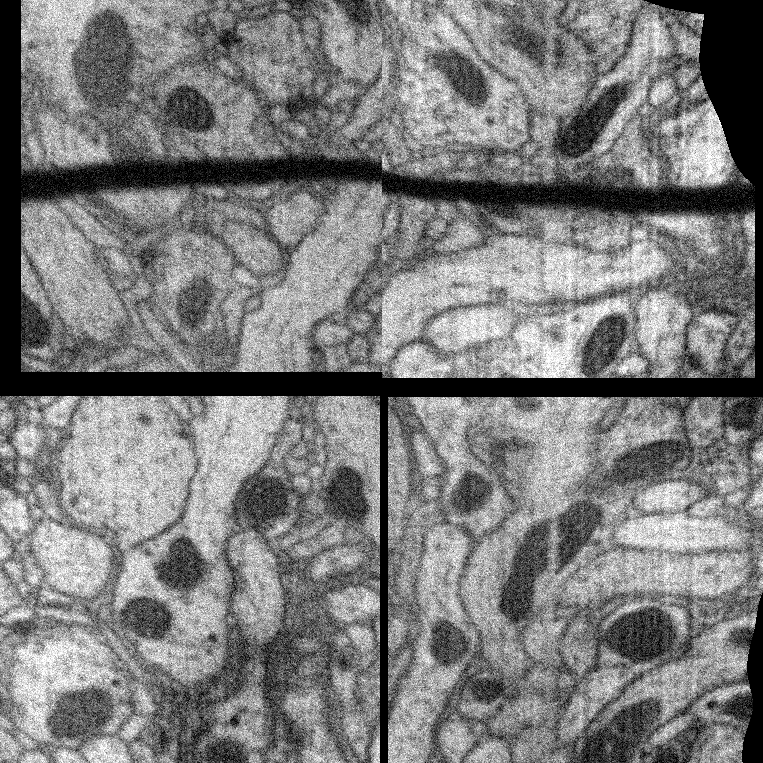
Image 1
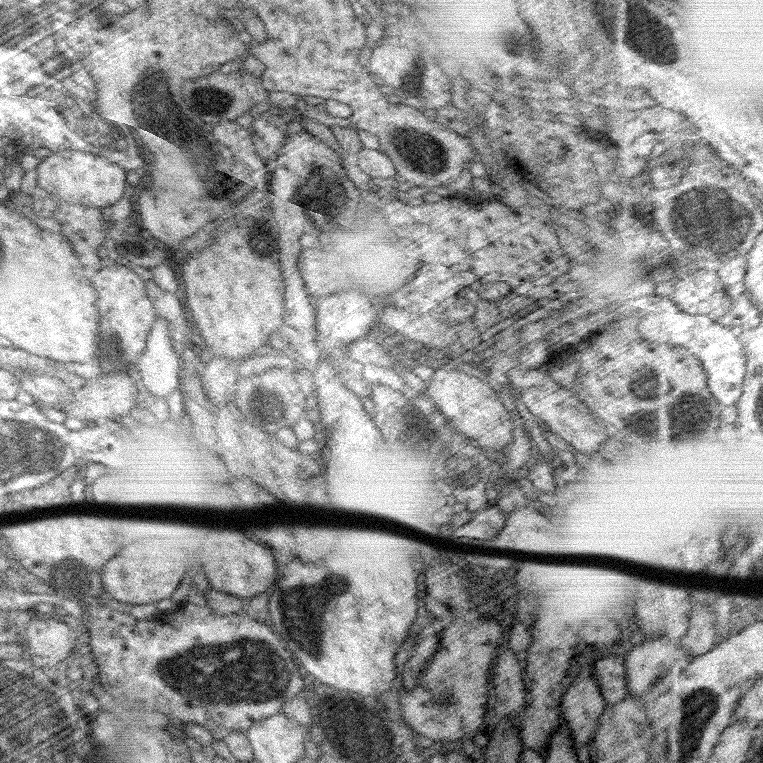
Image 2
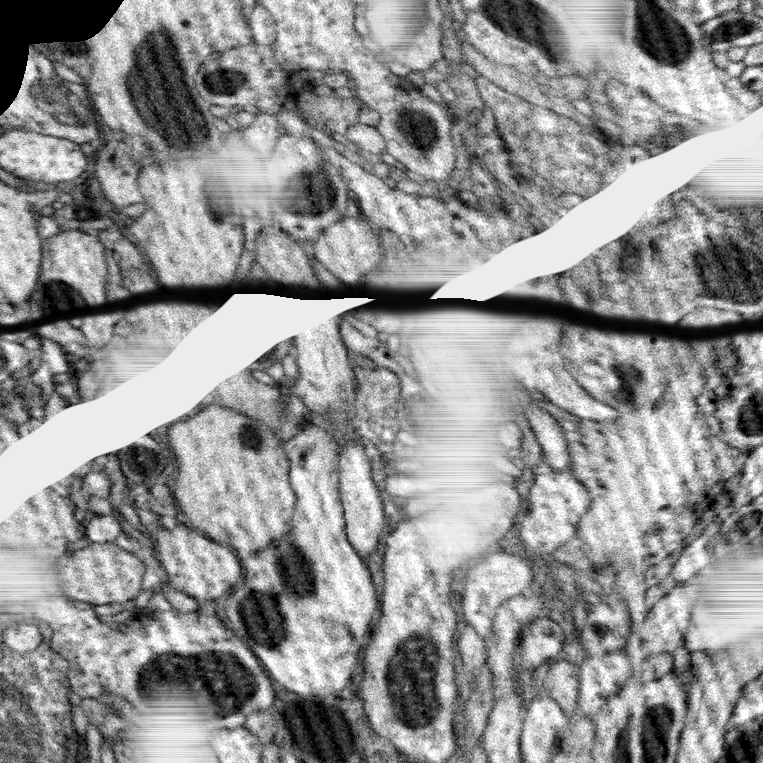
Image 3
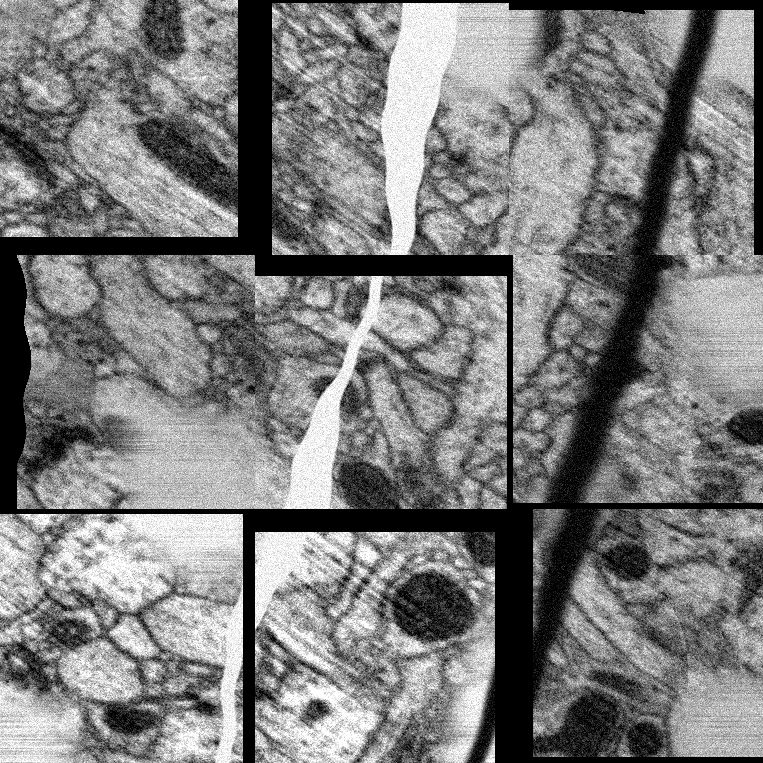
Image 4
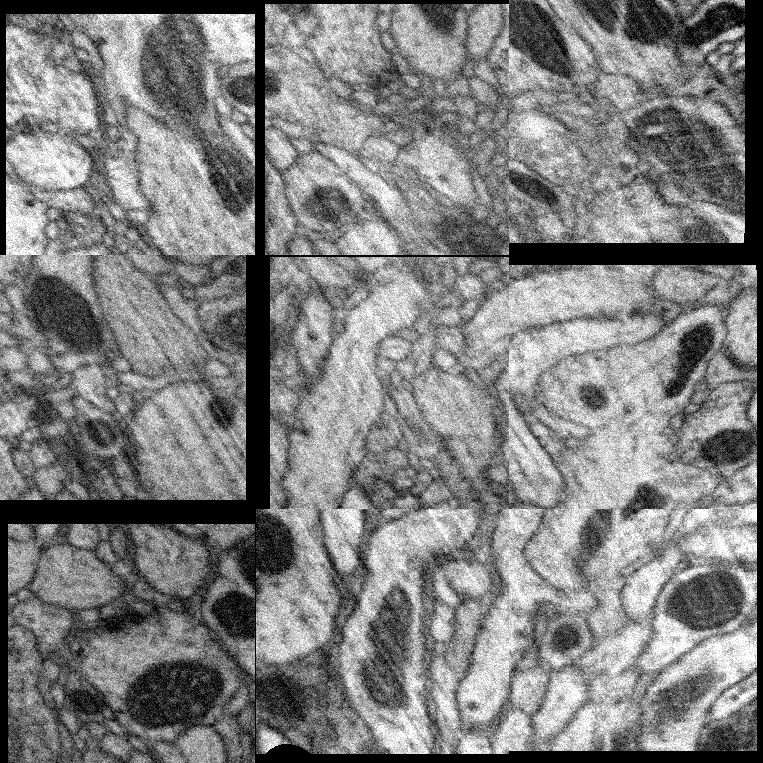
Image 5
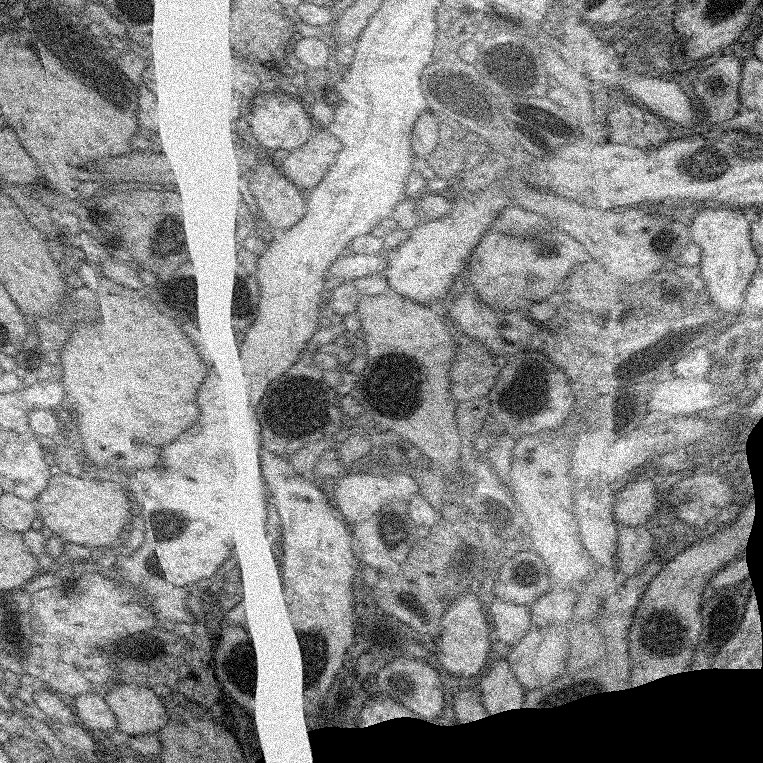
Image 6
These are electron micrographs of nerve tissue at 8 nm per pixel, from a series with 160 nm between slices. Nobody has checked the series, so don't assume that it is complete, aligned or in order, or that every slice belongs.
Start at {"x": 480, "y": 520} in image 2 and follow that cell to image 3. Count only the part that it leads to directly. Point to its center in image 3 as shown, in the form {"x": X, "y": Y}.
{"x": 396, "y": 486}

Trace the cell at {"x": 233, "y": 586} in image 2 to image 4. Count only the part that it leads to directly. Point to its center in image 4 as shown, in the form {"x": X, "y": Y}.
{"x": 204, "y": 633}

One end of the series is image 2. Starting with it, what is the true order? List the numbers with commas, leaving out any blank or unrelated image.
2, 3, 5, 1, 6, 4

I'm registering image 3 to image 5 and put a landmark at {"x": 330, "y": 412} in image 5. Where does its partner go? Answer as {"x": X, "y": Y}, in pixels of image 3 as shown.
{"x": 330, "y": 396}

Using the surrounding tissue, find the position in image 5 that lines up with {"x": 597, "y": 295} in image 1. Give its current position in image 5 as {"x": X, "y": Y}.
{"x": 678, "y": 321}

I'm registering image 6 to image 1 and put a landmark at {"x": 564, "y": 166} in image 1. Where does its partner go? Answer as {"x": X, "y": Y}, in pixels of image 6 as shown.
{"x": 590, "y": 15}

